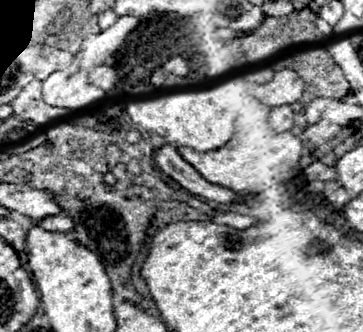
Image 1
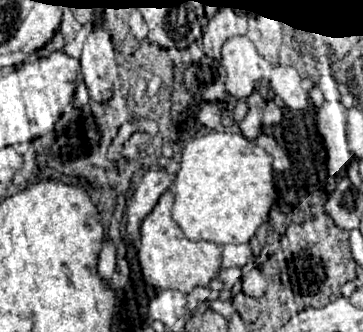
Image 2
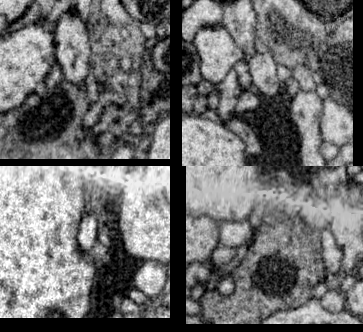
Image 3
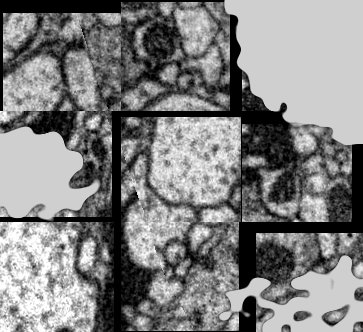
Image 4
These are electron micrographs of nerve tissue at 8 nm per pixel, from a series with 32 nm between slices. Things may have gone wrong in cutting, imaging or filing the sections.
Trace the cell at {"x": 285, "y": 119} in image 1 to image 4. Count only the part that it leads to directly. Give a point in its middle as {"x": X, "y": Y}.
{"x": 175, "y": 252}

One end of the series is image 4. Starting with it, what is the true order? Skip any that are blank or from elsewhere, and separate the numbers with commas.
4, 3, 2, 1

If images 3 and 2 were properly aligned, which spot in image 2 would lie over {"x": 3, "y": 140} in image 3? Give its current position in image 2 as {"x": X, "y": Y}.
{"x": 32, "y": 163}

